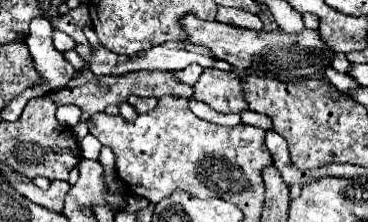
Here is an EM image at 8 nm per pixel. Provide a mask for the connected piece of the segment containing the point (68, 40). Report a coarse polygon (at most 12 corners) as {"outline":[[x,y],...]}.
{"outline":[[54,28],[52,39],[58,51],[74,49],[68,33]]}

